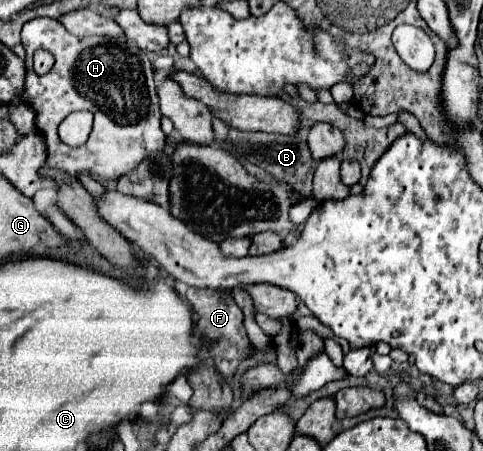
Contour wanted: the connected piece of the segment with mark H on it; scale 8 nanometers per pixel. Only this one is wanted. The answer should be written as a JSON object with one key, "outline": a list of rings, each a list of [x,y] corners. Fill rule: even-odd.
{"outline":[[[33,18],[21,30],[21,44],[25,48],[27,66],[21,98],[29,108],[33,108],[35,126],[45,138],[47,166],[67,170],[73,178],[77,172],[93,172],[101,178],[119,178],[127,174],[127,170],[133,170],[153,150],[165,148],[153,68],[147,54],[135,42],[103,36],[77,38],[53,18]],[[37,48],[49,50],[55,56],[55,66],[45,76],[33,72],[33,52]],[[77,110],[93,114],[93,128],[83,146],[71,148],[59,140],[57,126]]]}

